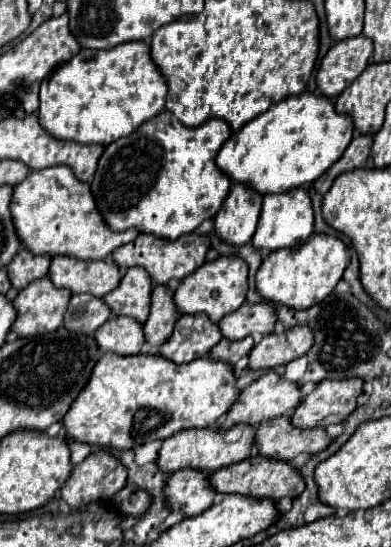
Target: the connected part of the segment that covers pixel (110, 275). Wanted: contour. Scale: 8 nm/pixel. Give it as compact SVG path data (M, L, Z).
M62 255L52 259L48 275L56 287L70 289L74 295L90 293L96 297L104 297L114 291L122 279L120 267L114 265L112 259L78 263L78 259L62 259Z

